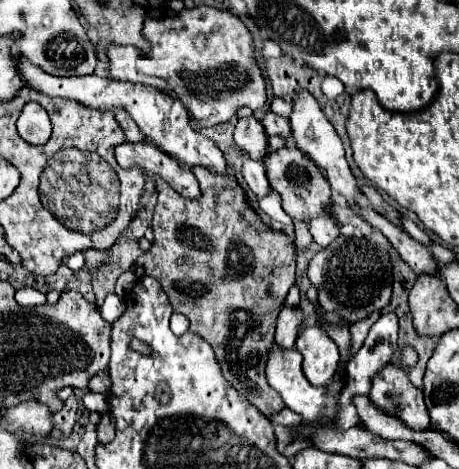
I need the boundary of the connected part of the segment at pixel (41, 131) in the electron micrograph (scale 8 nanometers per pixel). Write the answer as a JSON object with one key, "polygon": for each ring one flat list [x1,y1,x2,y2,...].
{"polygon":[[28,102,22,108,22,114,18,118,18,134,30,144,46,144,48,142,48,138,50,138,50,118,42,108,36,108,36,102]]}

